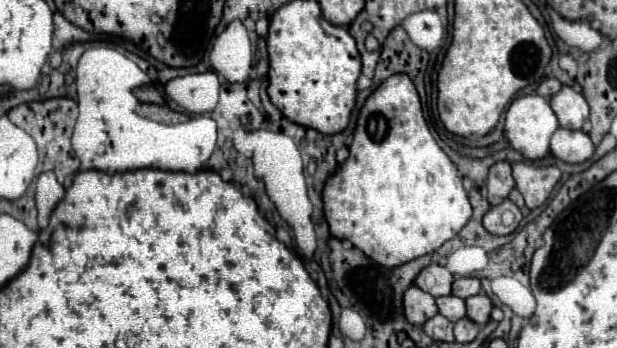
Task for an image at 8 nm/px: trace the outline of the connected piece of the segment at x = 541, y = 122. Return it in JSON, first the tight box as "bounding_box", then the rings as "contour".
{"bounding_box":[505,94,557,160],"contour":[[[539,94],[515,98],[505,116],[509,144],[529,160],[539,160],[549,154],[549,140],[557,128],[555,112]]]}

